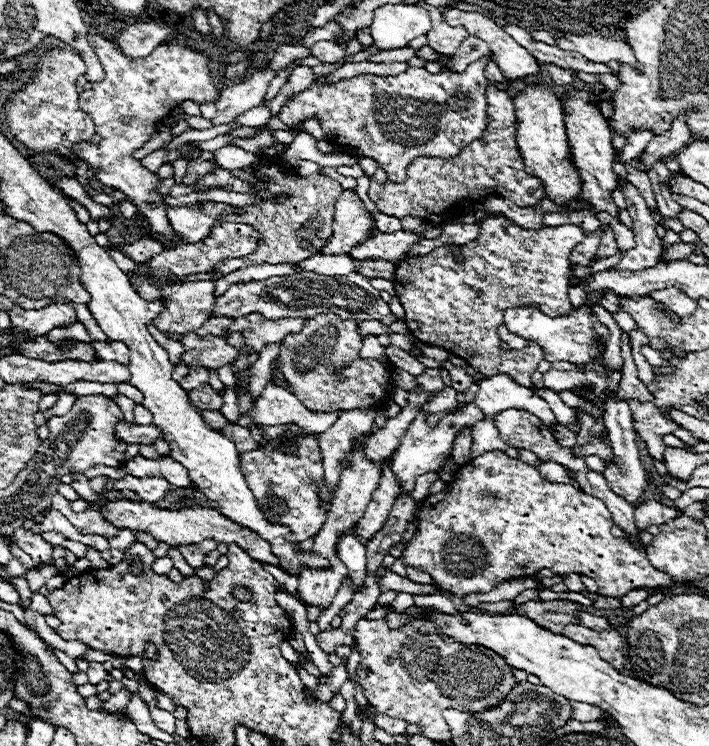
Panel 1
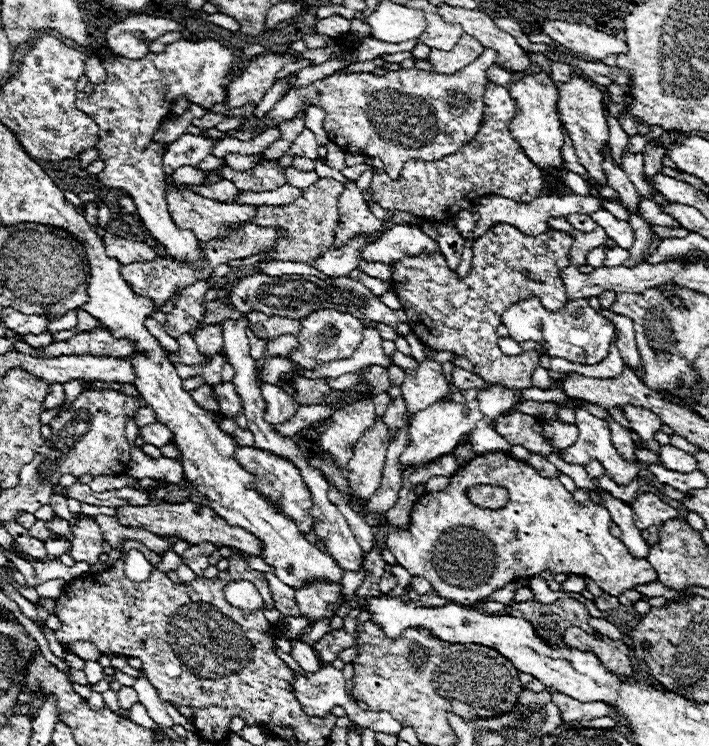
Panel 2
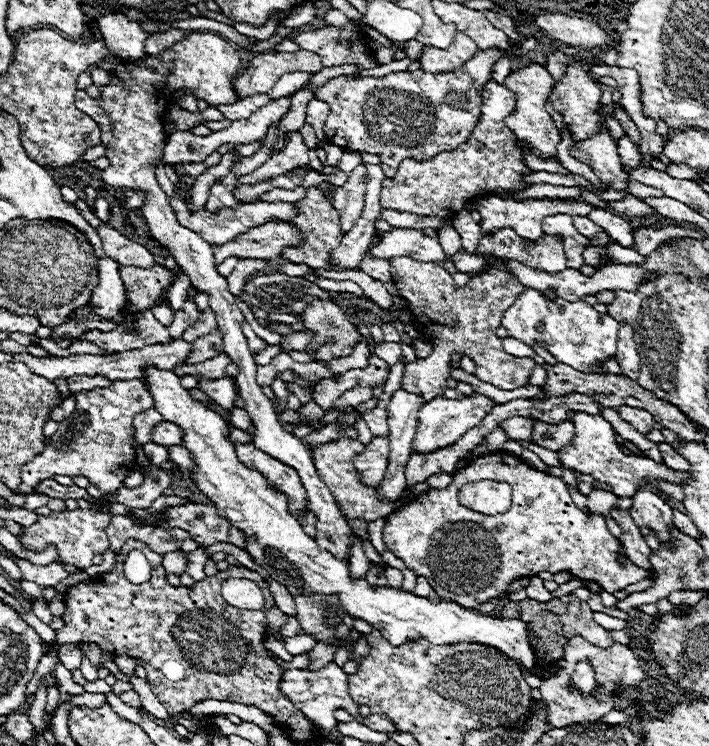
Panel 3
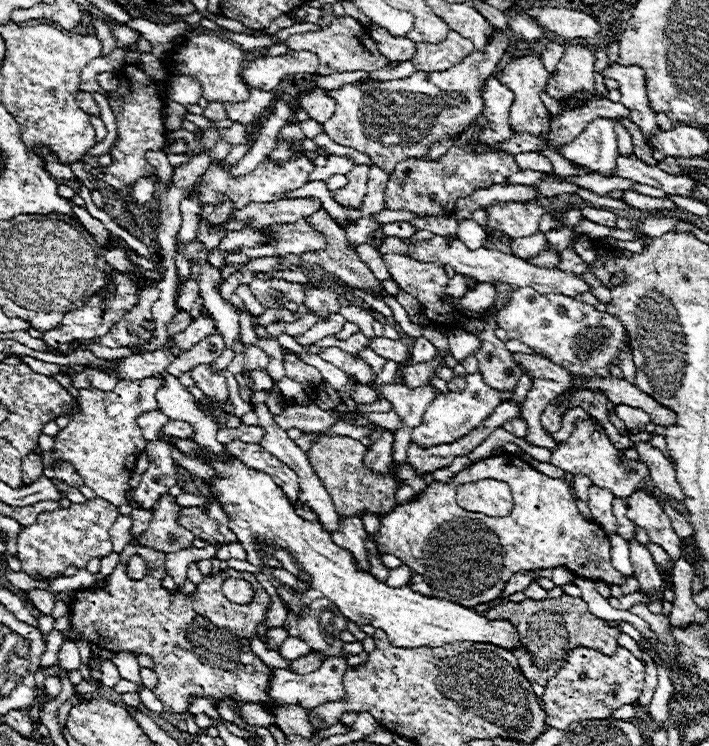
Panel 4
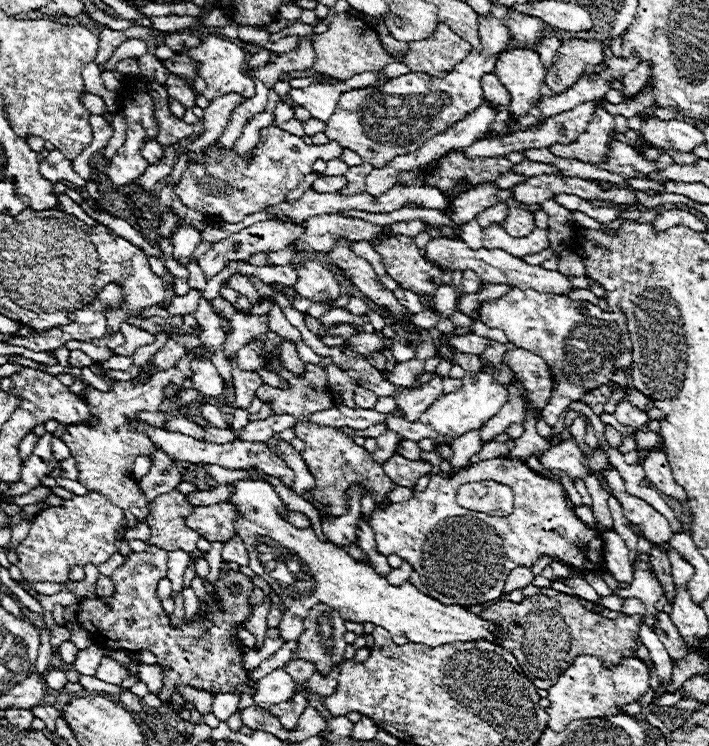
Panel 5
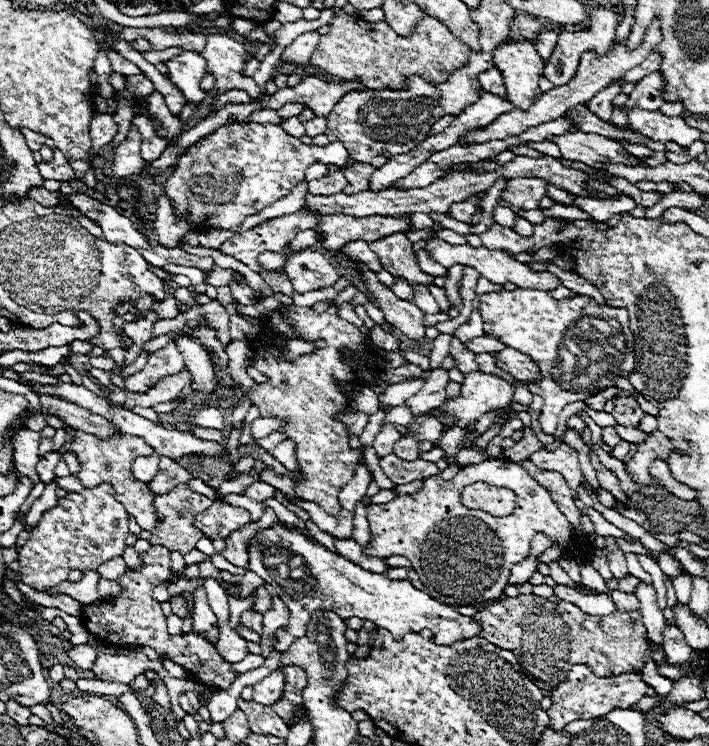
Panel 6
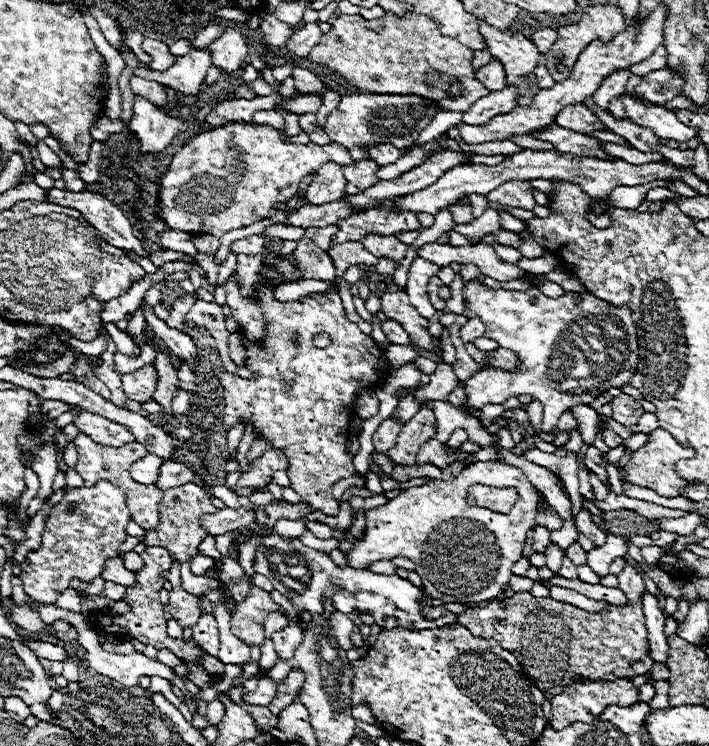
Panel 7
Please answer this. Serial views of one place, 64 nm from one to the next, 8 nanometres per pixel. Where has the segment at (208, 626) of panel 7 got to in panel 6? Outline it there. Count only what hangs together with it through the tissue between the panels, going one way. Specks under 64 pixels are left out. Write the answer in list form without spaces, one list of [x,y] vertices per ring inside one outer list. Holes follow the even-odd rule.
[[[200,588],[194,592],[194,624],[192,630],[202,634],[210,644],[216,644],[218,638],[218,626],[216,626],[216,616],[212,614],[206,592]]]

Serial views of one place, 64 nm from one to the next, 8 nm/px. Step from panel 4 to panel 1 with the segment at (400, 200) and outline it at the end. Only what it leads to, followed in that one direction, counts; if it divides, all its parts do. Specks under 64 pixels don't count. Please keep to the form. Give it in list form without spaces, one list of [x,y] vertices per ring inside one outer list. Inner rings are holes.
[[[490,84],[486,88],[486,102],[488,124],[482,132],[484,136],[468,144],[458,156],[416,158],[406,168],[408,178],[402,184],[391,182],[385,172],[380,167],[377,168],[370,178],[368,196],[380,212],[396,218],[418,216],[432,224],[448,224],[460,218],[468,204],[474,204],[488,194],[510,198],[518,206],[534,206],[534,202],[546,196],[540,178],[526,170],[524,158],[516,146],[516,116],[512,98],[506,90],[498,90]]]

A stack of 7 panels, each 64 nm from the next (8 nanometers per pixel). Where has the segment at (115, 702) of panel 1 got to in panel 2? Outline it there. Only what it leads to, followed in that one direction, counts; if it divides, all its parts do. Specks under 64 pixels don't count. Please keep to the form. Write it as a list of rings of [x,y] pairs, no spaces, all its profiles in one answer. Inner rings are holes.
[[[124,686],[120,692],[118,692],[118,700],[120,700],[120,706],[122,708],[130,708],[138,702],[138,694],[134,692],[134,688],[130,686]]]

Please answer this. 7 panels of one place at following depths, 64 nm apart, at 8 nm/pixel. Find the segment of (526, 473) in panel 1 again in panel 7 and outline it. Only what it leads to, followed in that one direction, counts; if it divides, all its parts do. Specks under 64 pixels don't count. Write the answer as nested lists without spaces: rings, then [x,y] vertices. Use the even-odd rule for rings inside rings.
[[[474,462],[468,464],[452,482],[432,480],[424,486],[408,488],[406,492],[398,494],[394,500],[366,512],[366,530],[364,534],[352,542],[352,550],[348,552],[346,560],[352,568],[368,568],[376,560],[390,560],[390,558],[408,558],[414,562],[416,572],[422,576],[422,584],[428,594],[442,602],[460,602],[460,604],[478,604],[486,600],[498,598],[510,580],[510,570],[514,562],[522,558],[522,546],[526,542],[526,532],[532,526],[546,526],[548,530],[562,528],[562,520],[556,512],[538,514],[538,492],[522,474],[522,470],[508,466],[504,462]],[[474,484],[488,484],[488,486],[514,486],[518,488],[520,500],[508,514],[490,514],[490,518],[482,518],[482,510],[468,510],[466,490]]]

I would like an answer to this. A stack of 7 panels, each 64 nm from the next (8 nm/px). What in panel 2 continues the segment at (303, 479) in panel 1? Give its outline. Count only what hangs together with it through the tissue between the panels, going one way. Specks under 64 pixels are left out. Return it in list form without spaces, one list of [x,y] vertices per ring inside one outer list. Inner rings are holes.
[[[237,447],[235,457],[242,464],[242,468],[256,476],[258,482],[254,482],[256,490],[262,490],[262,494],[266,494],[266,498],[274,498],[274,502],[278,502],[278,506],[282,506],[282,512],[288,518],[294,518],[294,522],[298,522],[298,526],[304,530],[304,534],[314,526],[314,520],[310,516],[310,508],[312,508],[312,498],[310,492],[306,488],[306,484],[302,482],[302,476],[298,472],[296,466],[292,466],[290,462],[276,458],[274,454],[264,450],[258,450],[254,447]]]

